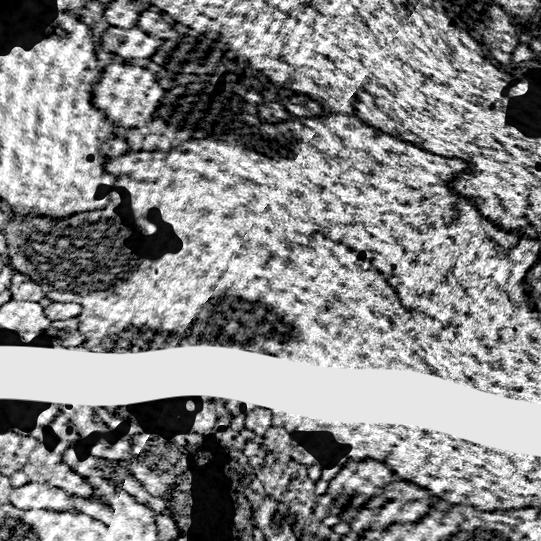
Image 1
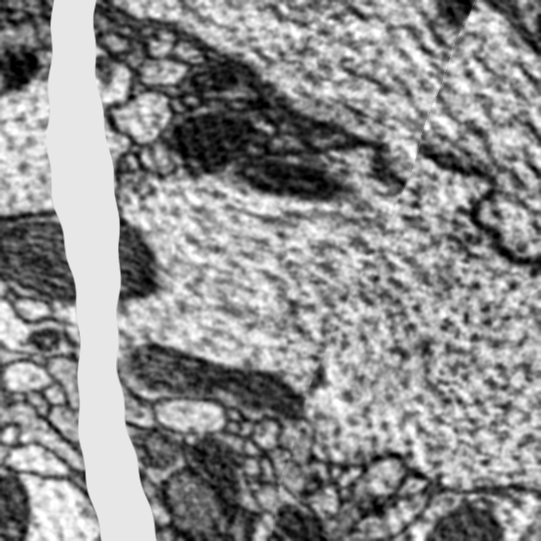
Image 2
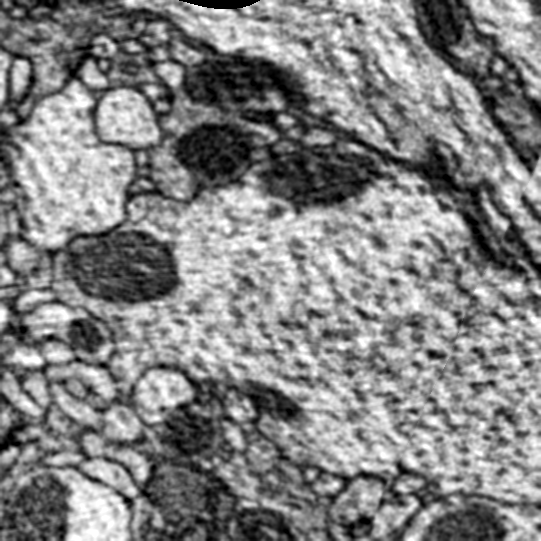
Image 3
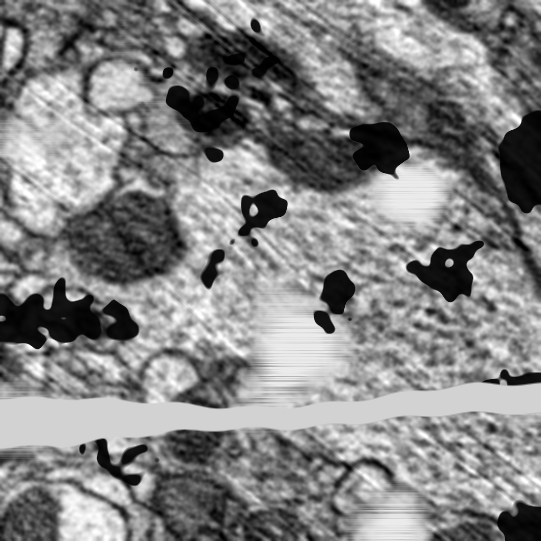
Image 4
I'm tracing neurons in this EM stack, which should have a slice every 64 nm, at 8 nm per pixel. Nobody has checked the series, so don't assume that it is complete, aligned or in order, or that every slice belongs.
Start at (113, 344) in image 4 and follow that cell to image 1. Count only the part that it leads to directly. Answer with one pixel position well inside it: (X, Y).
(22, 317)

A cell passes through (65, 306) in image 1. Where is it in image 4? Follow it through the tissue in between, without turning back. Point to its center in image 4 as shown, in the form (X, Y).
(29, 287)

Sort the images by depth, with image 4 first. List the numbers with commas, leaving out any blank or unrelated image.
4, 3, 2, 1

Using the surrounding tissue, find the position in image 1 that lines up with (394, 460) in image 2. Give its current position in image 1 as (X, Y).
(378, 464)

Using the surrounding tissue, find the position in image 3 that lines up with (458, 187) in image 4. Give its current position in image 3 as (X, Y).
(458, 230)

